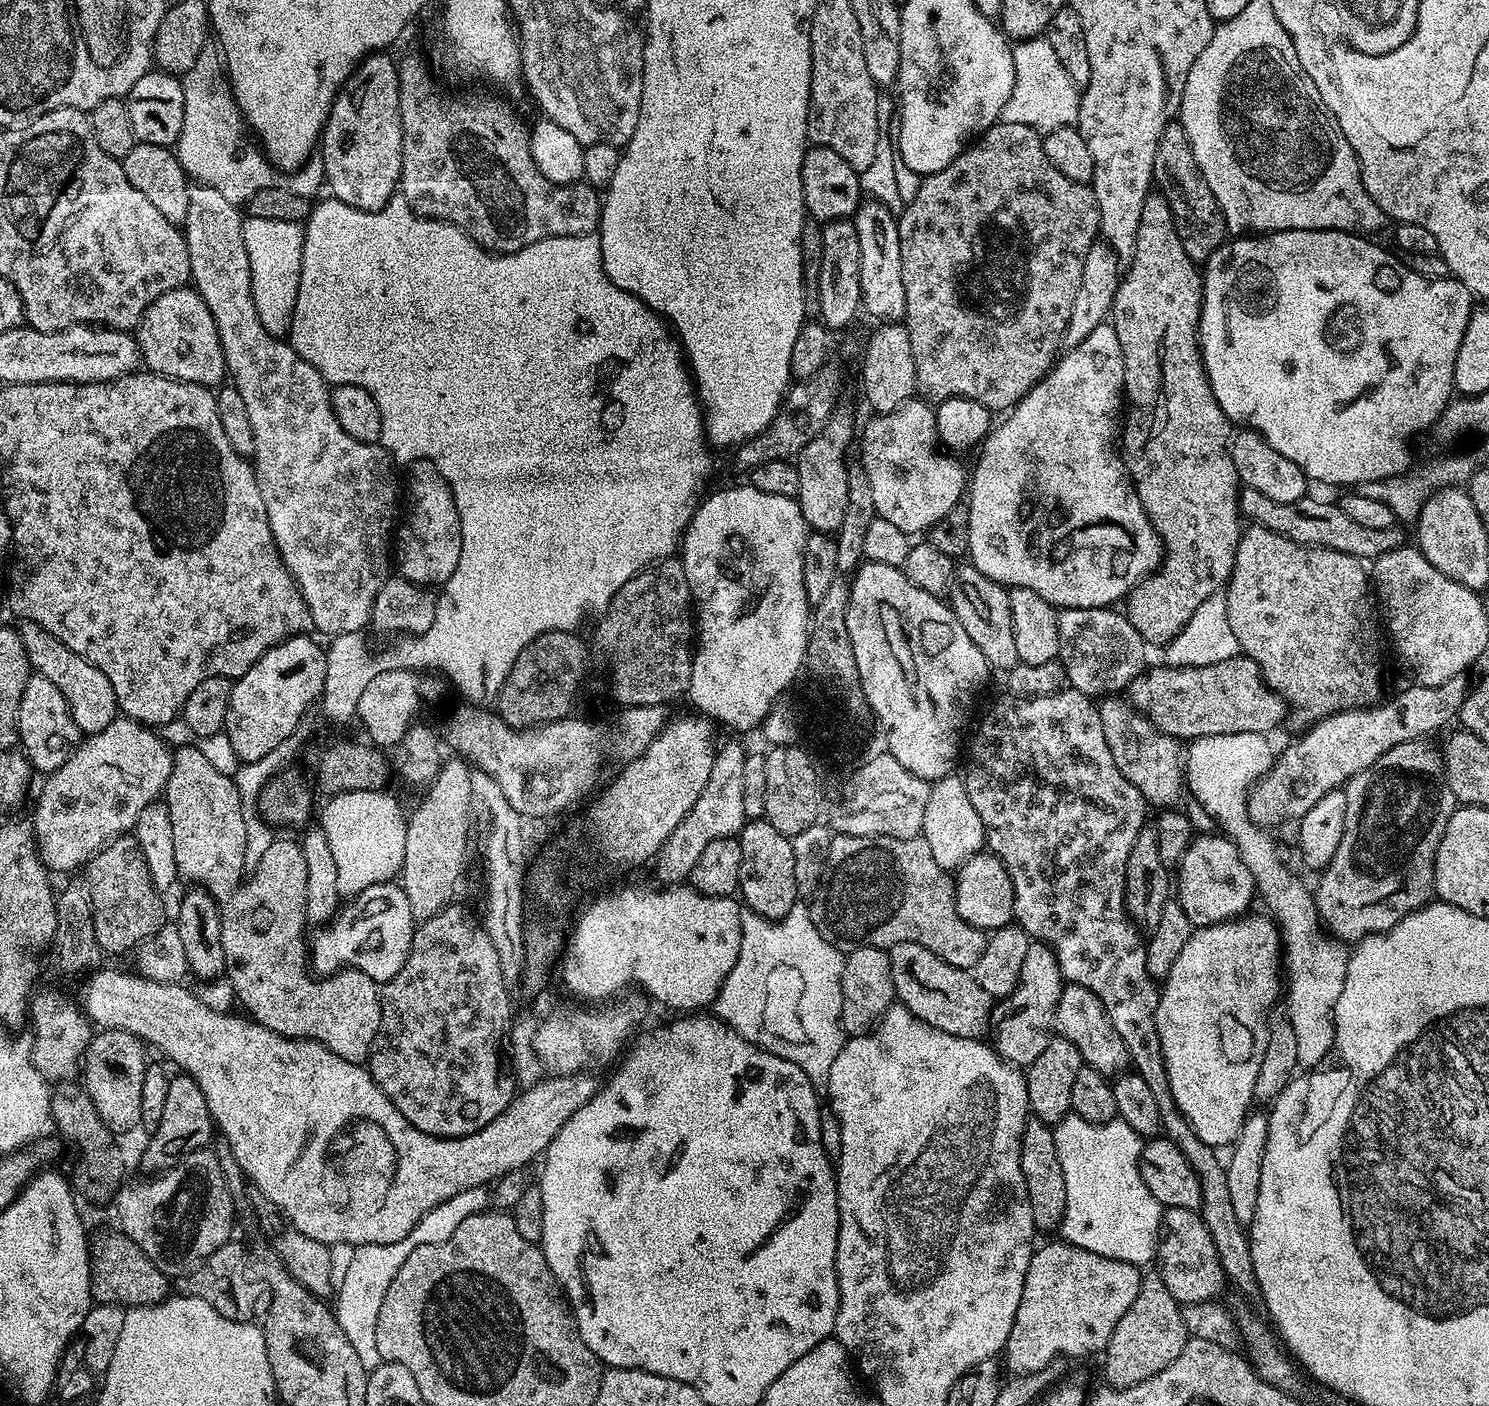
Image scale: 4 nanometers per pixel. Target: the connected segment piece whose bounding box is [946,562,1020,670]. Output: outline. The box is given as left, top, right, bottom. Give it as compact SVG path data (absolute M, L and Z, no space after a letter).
M972 563L961 564L964 565L961 568L959 565L953 571L952 580L948 583L947 603L950 605L952 613L958 618L958 622L962 622L962 630L966 630L966 634L970 634L970 642L974 642L974 646L978 646L978 650L982 650L989 665L993 669L1010 670L1014 665L1020 663L1020 659L1018 658L1018 646L1014 646L1008 588L986 578L986 574L978 571Z

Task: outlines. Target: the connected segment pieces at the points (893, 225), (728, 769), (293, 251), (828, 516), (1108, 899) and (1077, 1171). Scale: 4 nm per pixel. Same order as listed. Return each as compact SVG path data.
M868 198L856 210L854 223L860 247L860 303L876 322L900 322L906 314L906 286L902 286L900 226L882 203Z
M728 740L715 749L712 758L712 769L702 794L698 794L698 802L674 826L674 834L666 838L659 852L654 857L657 872L666 882L684 882L689 879L698 862L702 858L702 850L710 846L710 842L721 840L727 836L736 836L744 829L746 817L742 810L742 777L746 766L746 748L736 740Z
M249 219L242 230L246 258L250 258L250 286L258 322L270 334L284 338L289 335L298 298L298 282L304 249L304 230L300 222L270 222Z
M833 415L826 426L802 450L795 461L798 470L798 503L804 515L805 525L813 533L835 534L842 526L842 514L846 510L846 482L848 481L848 447L853 447L852 420L848 416Z
M1065 686L1060 691L1051 692L1045 696L1007 695L1002 697L1001 700L993 702L992 709L981 718L980 725L977 726L976 733L973 734L968 748L966 744L968 761L964 764L962 779L966 786L966 794L970 794L970 803L974 806L974 810L978 810L978 818L984 827L987 851L1004 863L1008 881L1012 884L1012 893L1016 895L1014 898L1014 910L1012 911L1015 923L1023 928L1033 941L1047 944L1051 948L1060 967L1061 977L1067 983L1086 986L1086 990L1093 992L1102 1002L1102 1006L1106 1010L1114 1030L1118 1030L1118 1038L1122 1038L1122 1042L1126 1046L1131 1067L1150 1085L1150 1090L1154 1093L1154 1098L1158 1102L1158 1110L1160 1111L1163 1135L1176 1143L1178 1150L1182 1150L1182 1154L1186 1154L1186 1162L1190 1162L1194 1174L1198 1174L1200 1189L1202 1190L1198 1211L1205 1222L1206 1229L1209 1230L1210 1236L1214 1240L1214 1250L1218 1250L1218 1262L1222 1262L1225 1281L1231 1287L1233 1284L1244 1295L1243 1303L1245 1305L1251 1306L1256 1310L1263 1309L1264 1299L1262 1298L1262 1290L1258 1286L1258 1274L1254 1274L1250 1232L1246 1225L1238 1222L1238 1217L1234 1214L1234 1206L1232 1205L1230 1190L1226 1182L1225 1161L1221 1157L1220 1160L1216 1157L1219 1156L1217 1149L1211 1148L1209 1144L1202 1142L1202 1138L1198 1138L1198 1134L1194 1134L1194 1130L1188 1125L1188 1119L1180 1113L1172 1097L1168 1075L1164 1066L1164 1055L1161 1052L1161 1046L1158 1042L1158 1030L1156 1029L1156 1011L1158 1010L1161 989L1158 987L1157 981L1153 980L1150 970L1146 970L1146 950L1148 945L1145 937L1142 935L1141 929L1130 919L1124 906L1126 858L1130 858L1130 846L1134 842L1134 838L1138 838L1138 830L1142 830L1142 826L1146 823L1146 816L1144 816L1146 801L1144 795L1138 790L1138 786L1134 786L1124 777L1122 770L1118 770L1118 766L1114 766L1114 754L1110 754L1110 746L1106 746L1106 733L1102 730L1100 709L1094 703L1093 697L1082 694L1077 688L1071 686Z
M1069 1114L1055 1125L1054 1128L1054 1146L1058 1150L1058 1162L1062 1162L1062 1178L1066 1184L1066 1204L1064 1206L1064 1216L1061 1217L1058 1232L1061 1232L1063 1239L1070 1244L1076 1244L1082 1250L1090 1250L1102 1254L1106 1258L1114 1258L1118 1262L1126 1262L1127 1264L1135 1264L1137 1266L1145 1266L1144 1264L1153 1263L1154 1257L1158 1252L1158 1245L1162 1239L1162 1206L1154 1198L1154 1194L1150 1194L1150 1190L1146 1190L1146 1182L1142 1182L1142 1174L1140 1173L1140 1151L1143 1150L1145 1141L1130 1126L1126 1126L1126 1122L1122 1119L1111 1120L1105 1124L1095 1124L1094 1122L1086 1122L1080 1116Z

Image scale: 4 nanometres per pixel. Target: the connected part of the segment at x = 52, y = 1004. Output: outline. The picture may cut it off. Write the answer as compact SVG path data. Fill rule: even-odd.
M37 991L30 1000L30 1035L32 1038L32 1065L40 1071L40 1075L48 1082L68 1082L72 1076L81 1071L84 1052L94 1035L93 1025L82 1011L79 1003L74 1004L68 997L58 992Z

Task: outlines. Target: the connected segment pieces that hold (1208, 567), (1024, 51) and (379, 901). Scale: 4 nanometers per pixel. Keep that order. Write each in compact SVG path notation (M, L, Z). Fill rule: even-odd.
M1149 191L1146 202L1142 202L1142 218L1138 221L1138 242L1134 246L1132 259L1127 261L1128 273L1119 277L1119 284L1114 294L1114 302L1110 309L1110 323L1118 334L1118 346L1122 346L1122 362L1124 363L1124 391L1126 397L1126 419L1122 424L1122 459L1129 476L1132 477L1132 487L1135 488L1138 498L1144 503L1146 514L1150 522L1160 533L1166 555L1162 560L1162 567L1153 572L1151 576L1140 581L1126 597L1126 615L1128 620L1143 636L1145 641L1163 645L1165 641L1182 631L1186 622L1210 598L1210 594L1221 591L1227 585L1234 570L1234 558L1238 550L1238 542L1242 531L1242 517L1238 501L1238 481L1234 462L1228 453L1230 437L1234 428L1228 416L1218 406L1218 402L1212 393L1212 387L1208 384L1208 375L1204 373L1204 362L1200 359L1200 342L1198 339L1198 327L1200 325L1200 297L1202 295L1202 272L1197 261L1191 260L1182 250L1182 242L1178 238L1178 230L1174 226L1174 214L1170 210L1170 202L1160 195L1159 191Z
M1047 38L1019 41L1012 49L1014 58L1014 90L1010 99L1002 106L1000 120L1015 124L1029 124L1043 134L1053 132L1061 126L1072 126L1080 113L1081 89L1062 70L1062 62L1054 55L1054 49Z
M389 882L386 884L375 884L358 895L351 897L331 917L330 922L325 923L319 929L316 937L310 940L310 964L320 972L336 972L339 968L348 968L352 972L370 974L370 978L377 982L383 982L394 978L398 970L406 962L408 953L412 950L412 933L414 921L410 914L410 902L406 902L406 894L399 883Z

